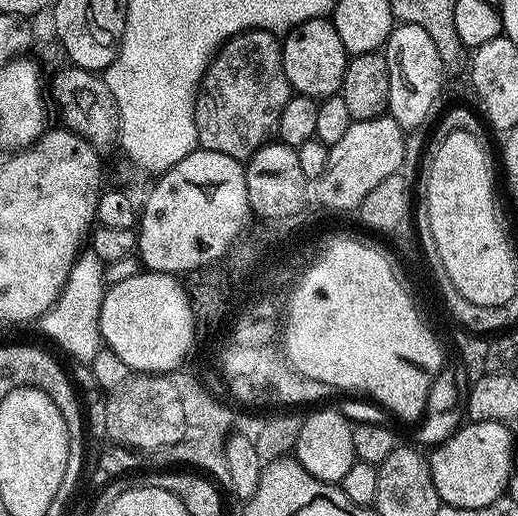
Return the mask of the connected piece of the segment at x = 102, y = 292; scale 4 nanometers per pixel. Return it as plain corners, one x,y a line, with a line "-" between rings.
92,252
83,253
74,262
70,279
64,284
54,307
40,319
40,327
63,350
76,361
89,364
104,348
100,332
100,308
108,289
105,279
106,266

